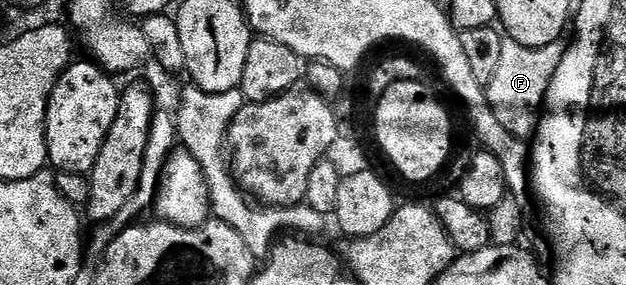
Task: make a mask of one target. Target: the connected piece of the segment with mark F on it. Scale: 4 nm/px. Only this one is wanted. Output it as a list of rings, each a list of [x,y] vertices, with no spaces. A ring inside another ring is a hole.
[[[508,37],[505,38],[502,57],[499,58],[498,68],[491,83],[486,86],[486,93],[492,110],[499,118],[499,123],[516,137],[527,139],[536,132],[538,111],[544,104],[551,79],[562,62],[566,48],[562,40],[547,44],[546,47],[527,48]]]

